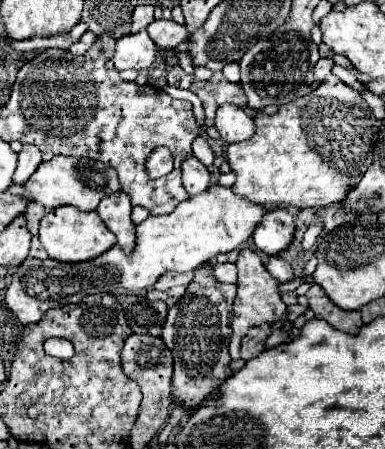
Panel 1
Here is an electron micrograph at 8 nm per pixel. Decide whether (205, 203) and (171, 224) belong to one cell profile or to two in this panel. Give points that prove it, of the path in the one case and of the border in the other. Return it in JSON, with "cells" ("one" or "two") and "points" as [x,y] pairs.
{"cells":"one","points":[[195,208]]}

